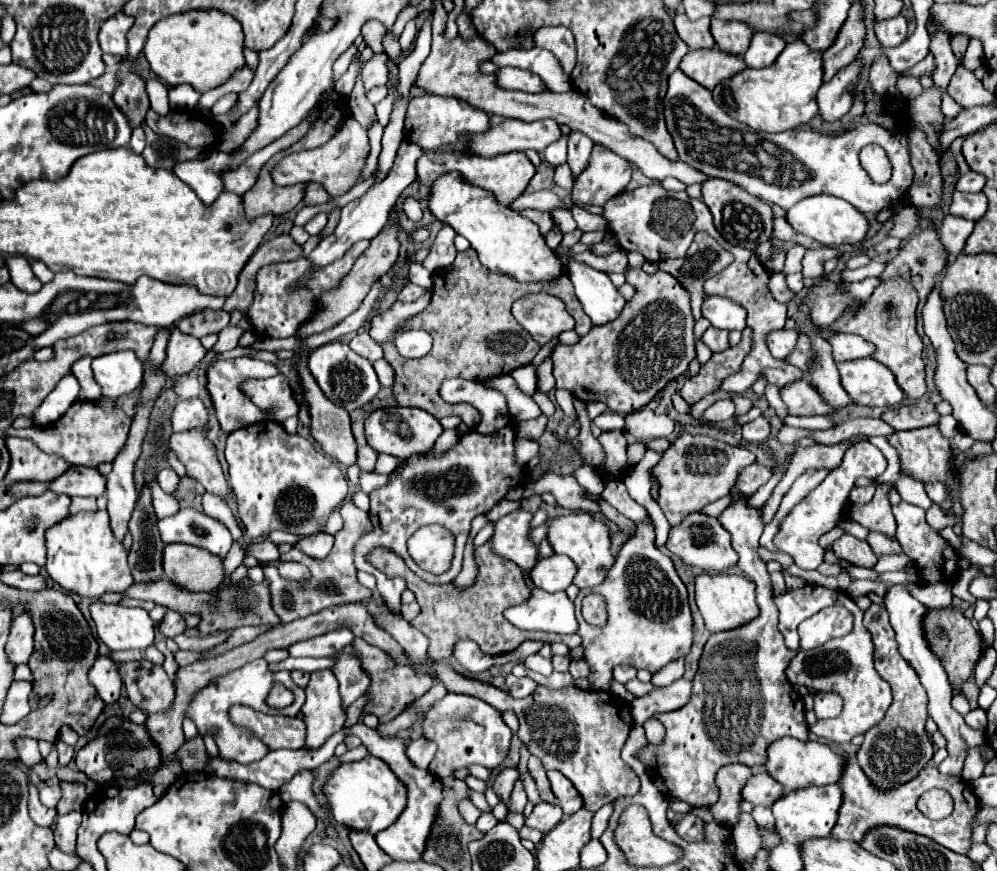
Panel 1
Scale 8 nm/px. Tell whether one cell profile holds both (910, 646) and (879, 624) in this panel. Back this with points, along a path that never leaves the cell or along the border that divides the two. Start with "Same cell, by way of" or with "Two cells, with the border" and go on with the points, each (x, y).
Two cells, with the border (884, 606), (886, 613), (889, 613), (890, 623), (896, 634), (896, 641), (901, 656), (904, 656), (905, 660), (908, 660), (909, 664), (913, 666)

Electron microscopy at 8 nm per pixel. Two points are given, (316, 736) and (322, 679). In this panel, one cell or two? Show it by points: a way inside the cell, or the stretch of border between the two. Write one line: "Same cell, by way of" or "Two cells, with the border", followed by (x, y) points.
Same cell, by way of (326, 706)

